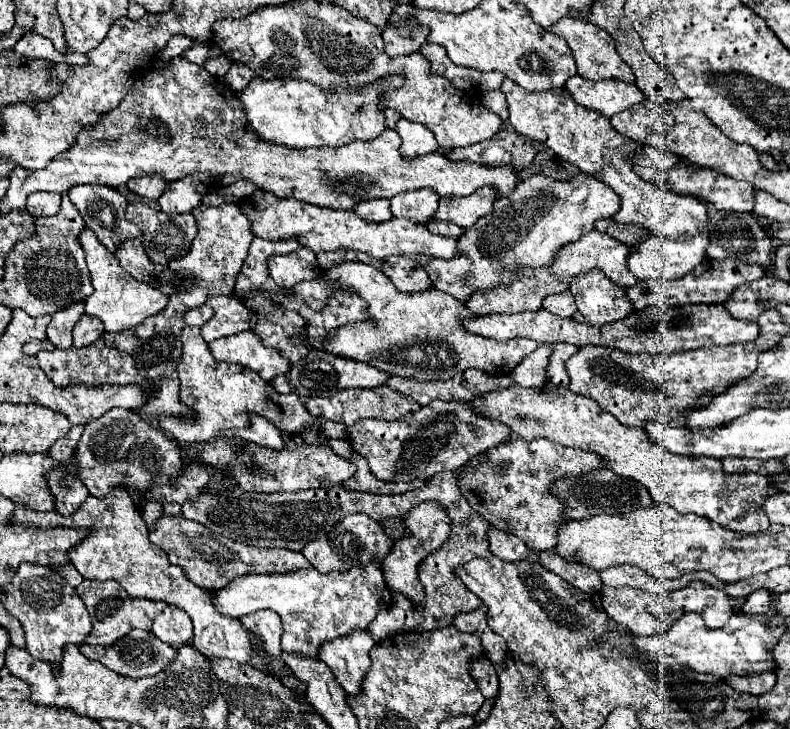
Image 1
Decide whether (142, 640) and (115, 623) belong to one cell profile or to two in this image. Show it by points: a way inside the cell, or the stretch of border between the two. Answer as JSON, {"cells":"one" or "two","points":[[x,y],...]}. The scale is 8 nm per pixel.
{"cells":"two","points":[[85,642],[92,645],[106,646],[112,645],[112,643],[125,637],[134,629],[152,632]]}

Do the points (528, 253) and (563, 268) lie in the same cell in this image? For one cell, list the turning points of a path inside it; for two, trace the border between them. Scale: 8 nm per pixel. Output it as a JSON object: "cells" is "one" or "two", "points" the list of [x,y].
{"cells":"two","points":[[504,285],[514,284],[514,281],[518,280],[520,273],[525,268],[539,269],[553,265],[558,253],[566,245],[574,244],[585,235]]}

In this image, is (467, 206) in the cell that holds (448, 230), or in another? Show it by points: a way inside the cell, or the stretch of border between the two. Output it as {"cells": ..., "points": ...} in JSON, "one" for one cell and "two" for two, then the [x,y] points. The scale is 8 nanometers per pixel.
{"cells":"two","points":[[432,219],[437,222],[451,221],[452,223],[458,225],[458,227],[461,227],[463,230]]}

